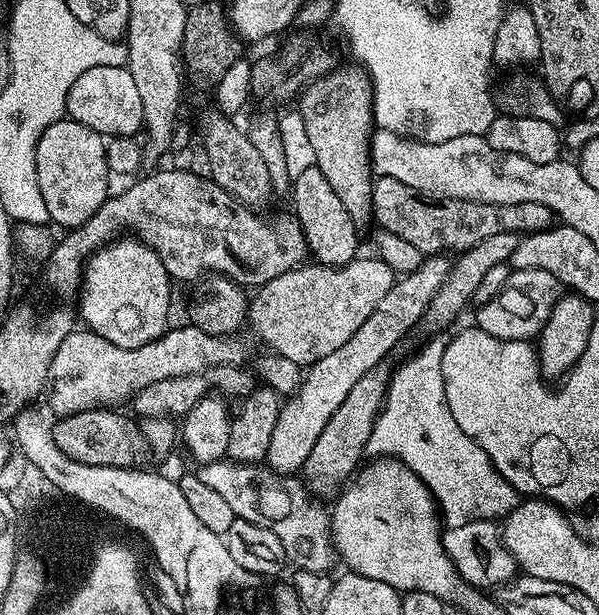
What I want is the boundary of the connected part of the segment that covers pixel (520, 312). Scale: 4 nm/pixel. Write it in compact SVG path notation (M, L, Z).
M513 269L499 295L495 295L476 310L478 312L476 328L482 333L504 341L529 341L540 334L555 303L562 296L563 286L559 279L555 279L555 275L549 274L548 271Z

